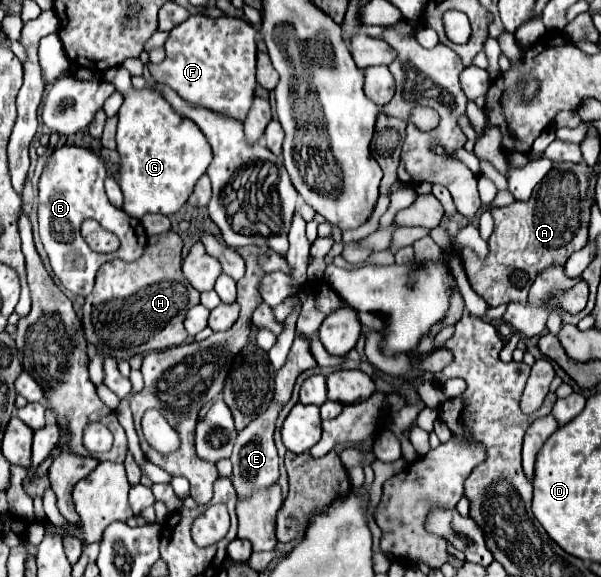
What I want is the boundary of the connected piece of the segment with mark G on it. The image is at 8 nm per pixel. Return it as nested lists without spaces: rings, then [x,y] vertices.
[[[121,66],[105,70],[103,80],[117,86],[123,94],[117,124],[117,152],[121,156],[119,186],[125,196],[123,210],[141,218],[145,214],[175,214],[189,198],[195,182],[205,174],[213,160],[213,152],[203,138],[203,132],[171,108],[157,90],[135,90],[127,70]]]

